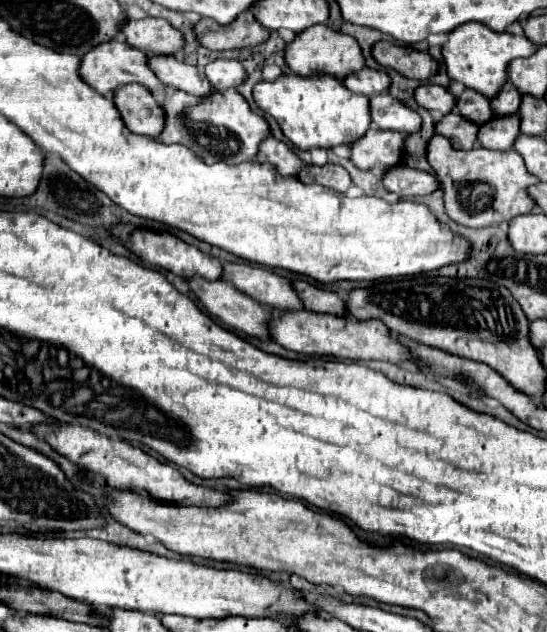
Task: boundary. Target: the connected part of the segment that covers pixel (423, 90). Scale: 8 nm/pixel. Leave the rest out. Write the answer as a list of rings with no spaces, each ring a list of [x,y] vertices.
[[[422,83],[420,87],[416,87],[414,99],[420,107],[424,107],[428,111],[436,111],[440,115],[448,115],[456,101],[456,97],[450,95],[444,87],[432,85],[432,83]]]

